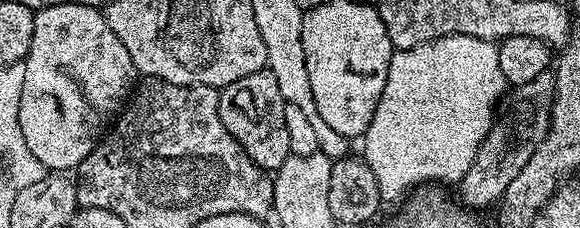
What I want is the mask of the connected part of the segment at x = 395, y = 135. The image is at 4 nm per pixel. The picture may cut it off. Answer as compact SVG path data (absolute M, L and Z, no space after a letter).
M450 34L444 38L438 38L432 42L421 44L417 48L395 50L391 55L389 76L385 80L385 92L381 92L381 100L373 112L373 120L369 120L369 128L363 133L361 139L361 145L363 145L361 157L364 162L369 164L369 168L373 168L373 176L377 176L377 188L381 192L384 203L402 203L412 191L422 187L424 184L443 184L439 182L457 184L462 180L465 176L465 172L469 172L469 168L475 163L477 148L481 148L485 136L491 131L491 126L495 123L497 107L507 89L508 84L505 80L505 76L501 76L501 62L499 60L498 45L484 38L465 36L464 34Z

